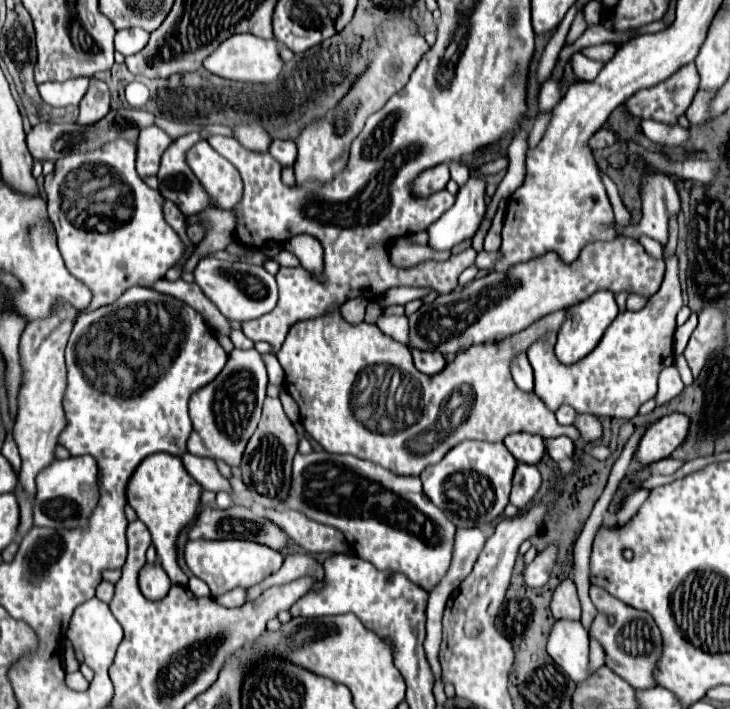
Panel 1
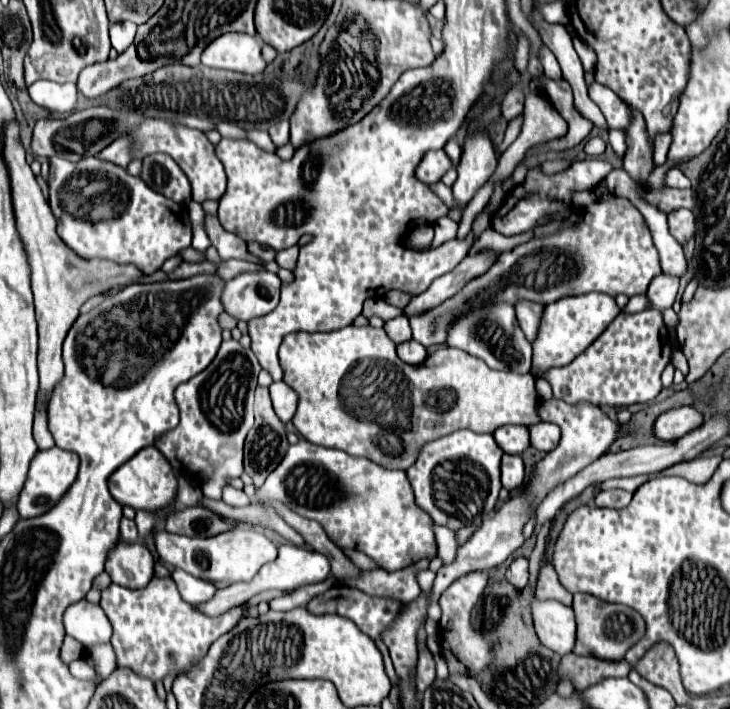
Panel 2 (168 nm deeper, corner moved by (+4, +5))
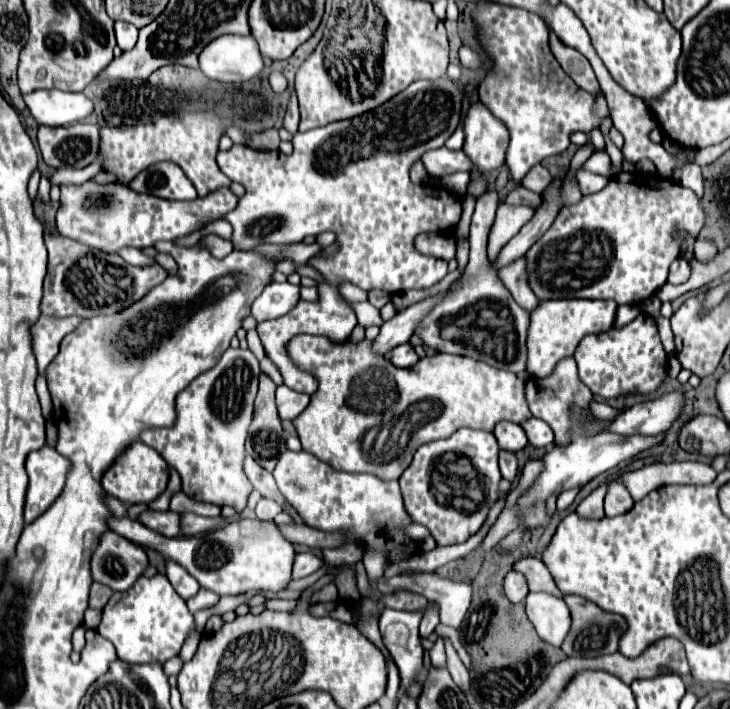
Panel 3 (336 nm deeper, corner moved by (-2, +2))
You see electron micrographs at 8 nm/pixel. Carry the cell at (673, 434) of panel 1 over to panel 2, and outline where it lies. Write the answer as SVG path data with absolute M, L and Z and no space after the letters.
M676 407L666 413L662 413L656 419L654 433L662 441L676 441L684 437L688 431L698 429L704 423L704 417L694 407Z

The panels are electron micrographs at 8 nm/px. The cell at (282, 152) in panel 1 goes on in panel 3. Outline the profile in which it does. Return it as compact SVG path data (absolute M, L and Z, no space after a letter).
M296 96L290 98L290 104L288 104L288 110L286 110L282 128L286 128L290 134L298 132L298 102L296 102Z

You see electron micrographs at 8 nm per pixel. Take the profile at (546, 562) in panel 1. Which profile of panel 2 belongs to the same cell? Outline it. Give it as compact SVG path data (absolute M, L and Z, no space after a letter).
M524 557L514 559L514 561L510 563L510 567L508 567L506 579L508 579L516 589L526 587L526 581L528 581L528 559L524 559Z

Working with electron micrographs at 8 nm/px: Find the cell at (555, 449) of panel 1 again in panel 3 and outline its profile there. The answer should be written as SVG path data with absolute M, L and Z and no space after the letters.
M538 418L526 420L522 424L522 428L524 428L526 436L528 436L528 442L534 448L552 448L554 434L552 434L552 428L544 420L538 420Z

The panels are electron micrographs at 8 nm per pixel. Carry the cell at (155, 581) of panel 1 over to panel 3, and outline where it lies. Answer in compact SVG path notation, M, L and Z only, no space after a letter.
M106 532L100 538L90 566L96 582L102 582L116 592L124 592L134 586L150 564L146 552L138 544L124 540L116 532Z

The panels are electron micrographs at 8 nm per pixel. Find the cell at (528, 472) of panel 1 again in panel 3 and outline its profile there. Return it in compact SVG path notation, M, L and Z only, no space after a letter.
M506 450L500 452L500 472L502 472L502 478L506 478L508 482L514 482L514 478L518 476L518 460L512 452L506 452Z

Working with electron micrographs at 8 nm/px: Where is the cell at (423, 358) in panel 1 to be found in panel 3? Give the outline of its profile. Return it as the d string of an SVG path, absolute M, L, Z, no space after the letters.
M400 344L390 352L390 360L400 368L412 368L420 358L410 344Z

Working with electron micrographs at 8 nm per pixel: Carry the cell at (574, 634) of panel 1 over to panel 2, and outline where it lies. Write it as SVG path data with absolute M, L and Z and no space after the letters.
M534 599L530 607L532 607L534 629L542 645L560 655L572 653L576 641L576 621L572 607L566 607L552 599L546 601Z

